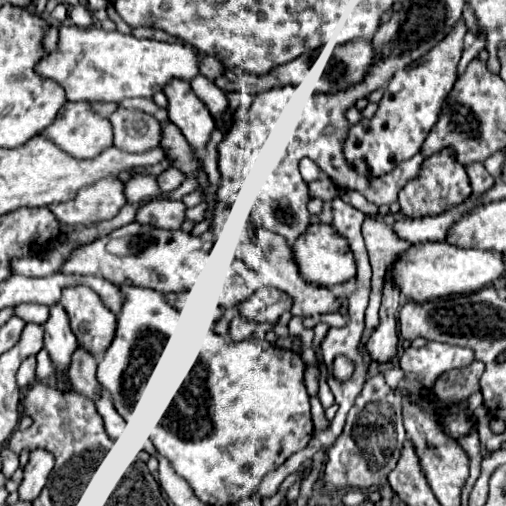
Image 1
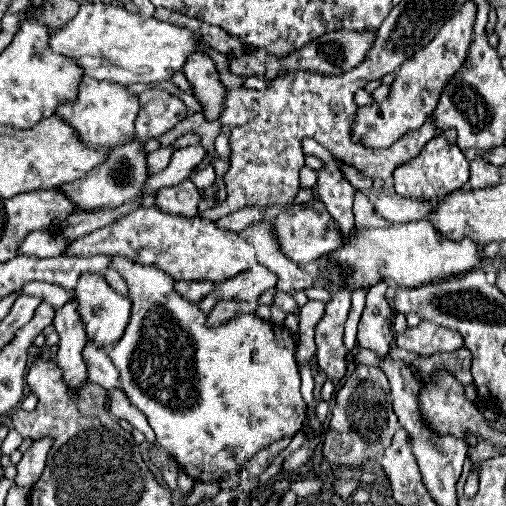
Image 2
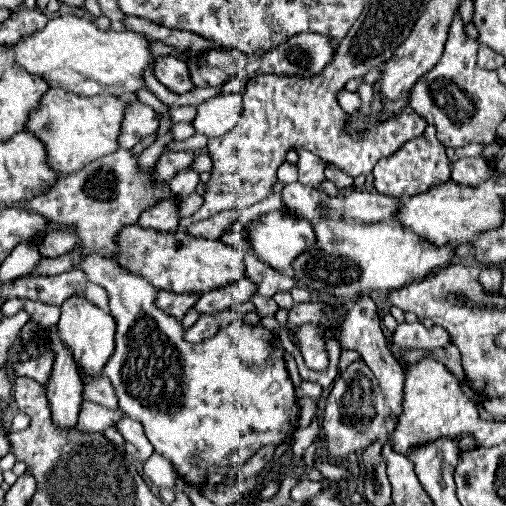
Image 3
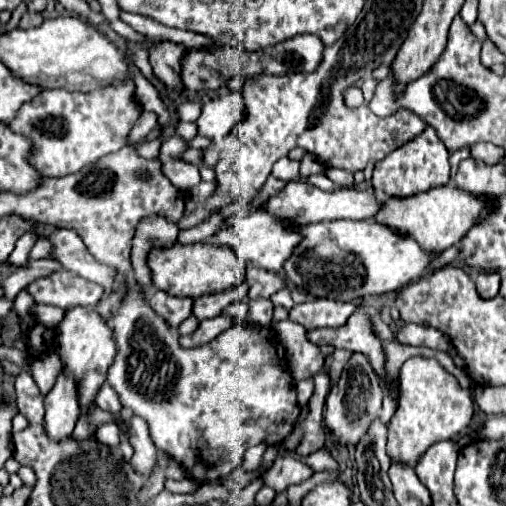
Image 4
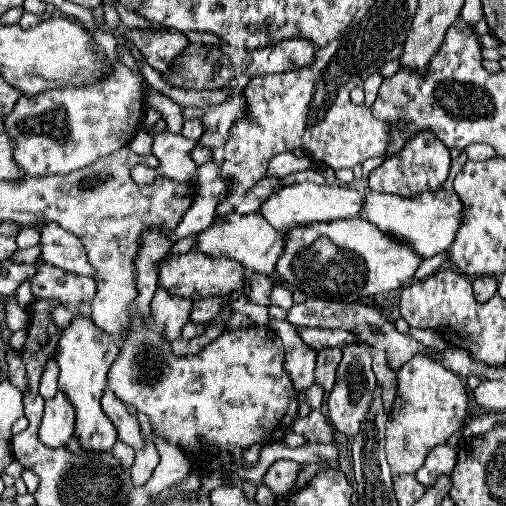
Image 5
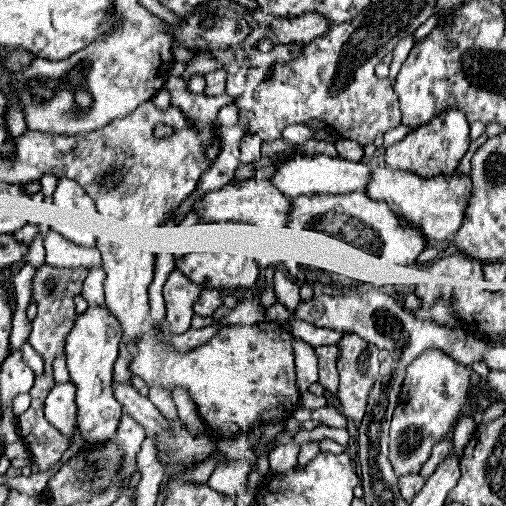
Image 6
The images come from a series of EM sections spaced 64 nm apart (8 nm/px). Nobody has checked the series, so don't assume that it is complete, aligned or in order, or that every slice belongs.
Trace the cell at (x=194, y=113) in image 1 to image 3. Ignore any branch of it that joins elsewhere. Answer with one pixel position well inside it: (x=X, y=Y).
(x=174, y=73)

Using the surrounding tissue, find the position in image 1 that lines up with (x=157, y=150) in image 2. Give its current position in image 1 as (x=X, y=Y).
(x=141, y=170)

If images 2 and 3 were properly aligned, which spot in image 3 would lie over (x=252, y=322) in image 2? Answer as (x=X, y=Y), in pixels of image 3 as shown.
(x=240, y=327)

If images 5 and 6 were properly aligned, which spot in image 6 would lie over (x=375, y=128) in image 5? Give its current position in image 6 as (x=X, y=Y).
(x=397, y=101)

